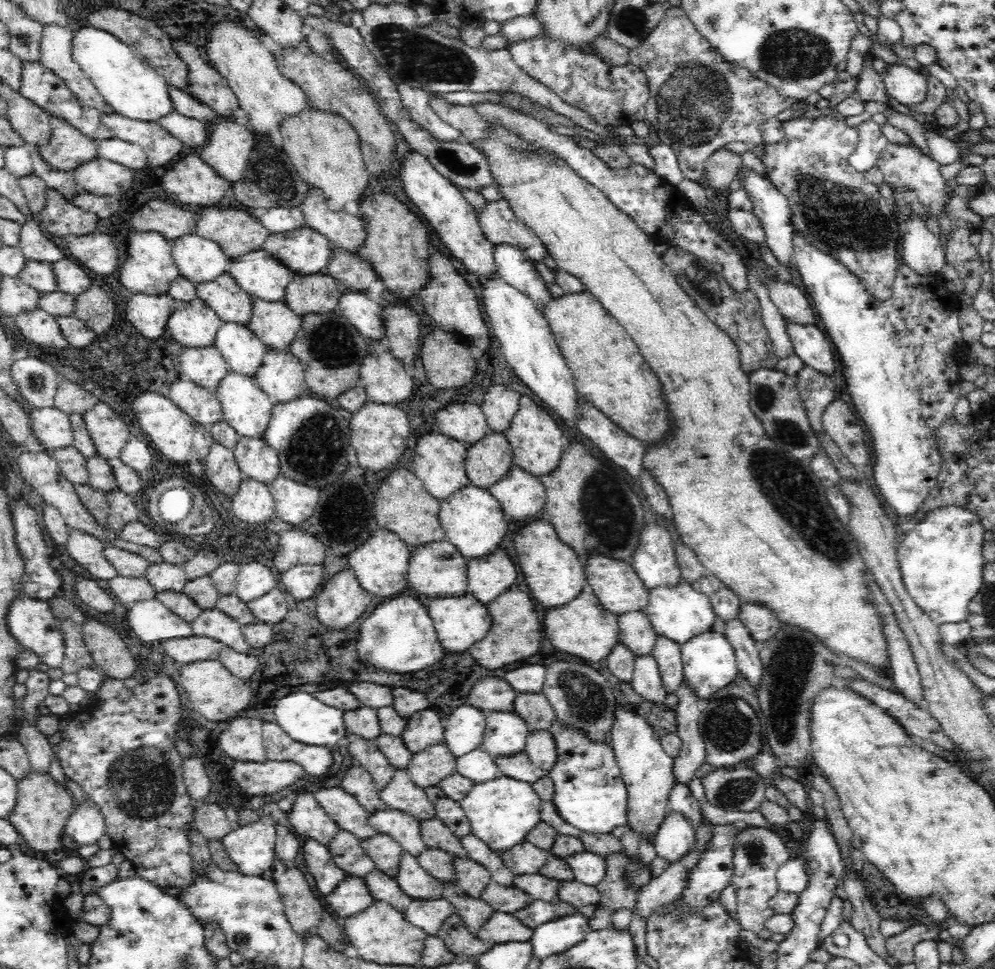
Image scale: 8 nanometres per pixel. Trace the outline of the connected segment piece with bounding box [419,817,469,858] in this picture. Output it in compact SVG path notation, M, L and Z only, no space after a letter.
M439 818L420 820L421 837L427 848L438 848L453 854L455 857L469 858L468 852L458 838Z

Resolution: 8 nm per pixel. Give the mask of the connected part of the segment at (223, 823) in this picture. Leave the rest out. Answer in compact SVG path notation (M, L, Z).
M201 803L193 814L195 828L198 828L204 838L209 841L221 841L236 825L230 821L224 808L216 803Z

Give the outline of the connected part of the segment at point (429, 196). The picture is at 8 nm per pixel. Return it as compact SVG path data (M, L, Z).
M414 150L406 154L400 176L404 180L405 194L408 194L408 198L420 208L420 214L434 228L434 232L440 237L440 242L450 250L452 256L460 260L470 274L478 278L490 276L495 271L493 259L495 244L485 237L475 207L465 199L458 186L442 176L426 157Z

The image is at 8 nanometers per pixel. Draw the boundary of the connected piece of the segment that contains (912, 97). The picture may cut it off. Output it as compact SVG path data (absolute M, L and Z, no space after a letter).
M890 64L883 78L885 90L904 106L918 104L926 98L928 78L920 70L902 64Z

